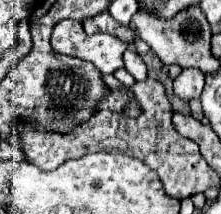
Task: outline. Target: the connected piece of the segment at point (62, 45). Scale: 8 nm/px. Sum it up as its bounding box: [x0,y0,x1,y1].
[51,20,127,74]

